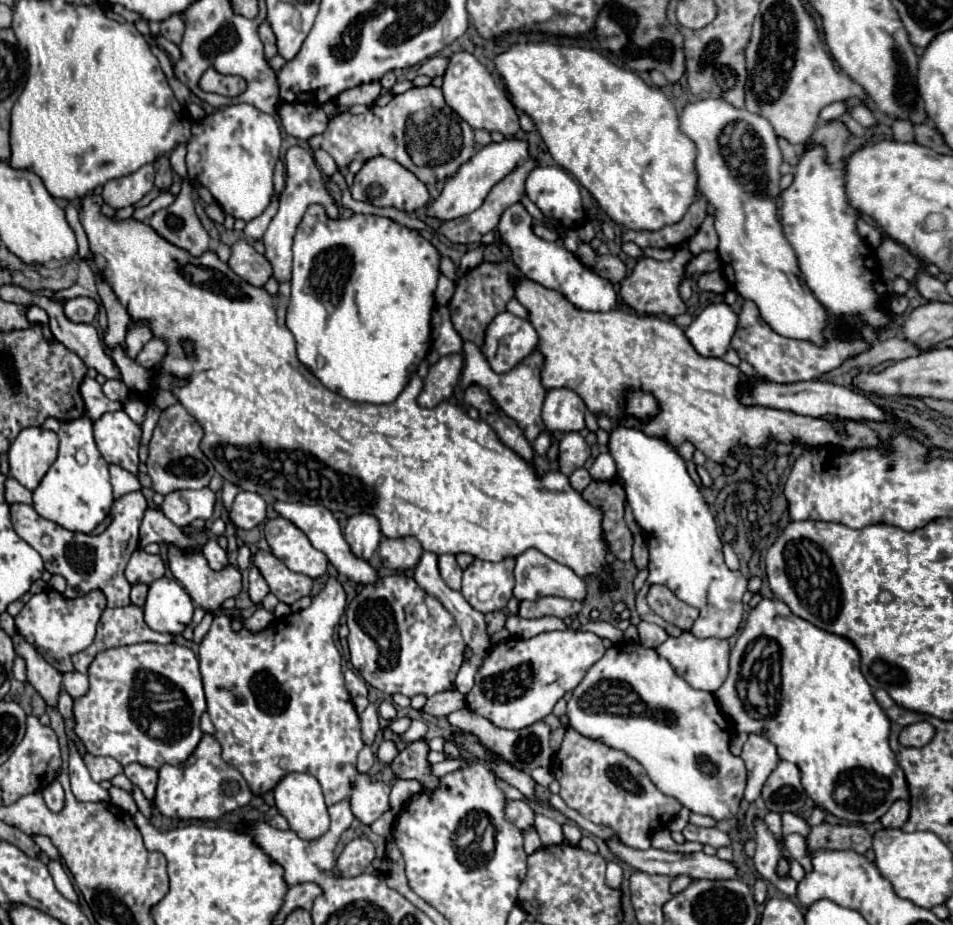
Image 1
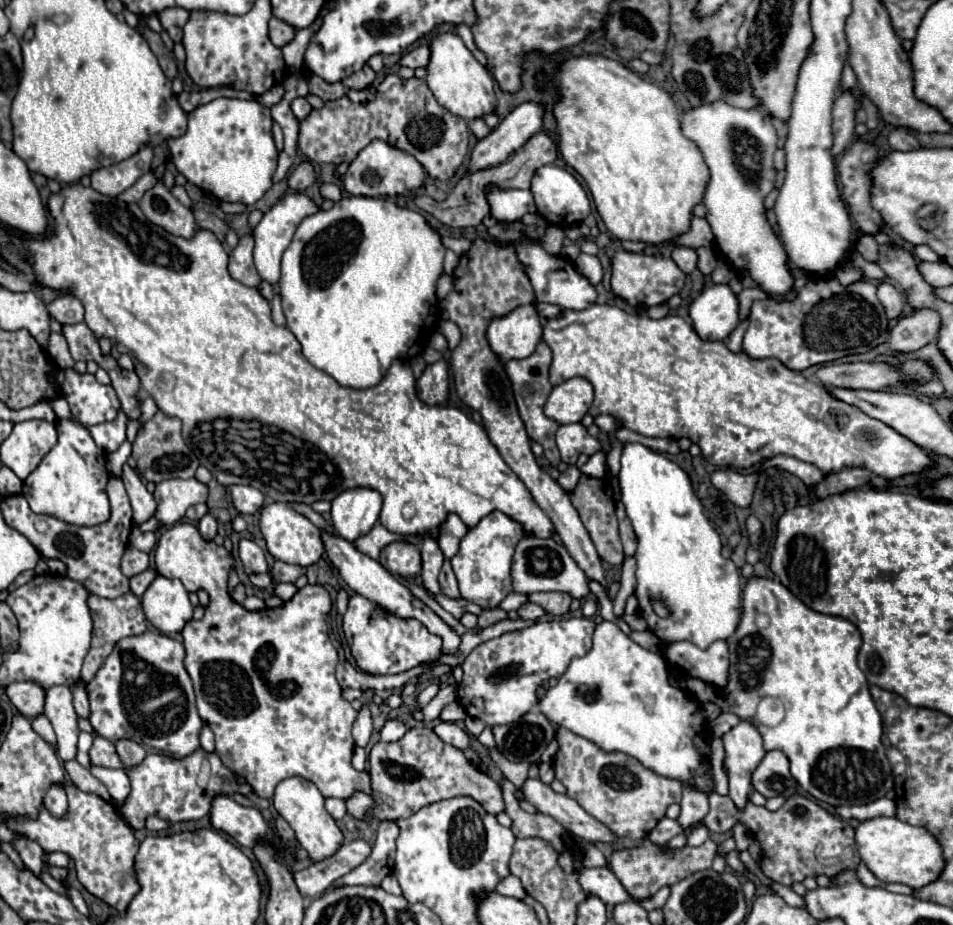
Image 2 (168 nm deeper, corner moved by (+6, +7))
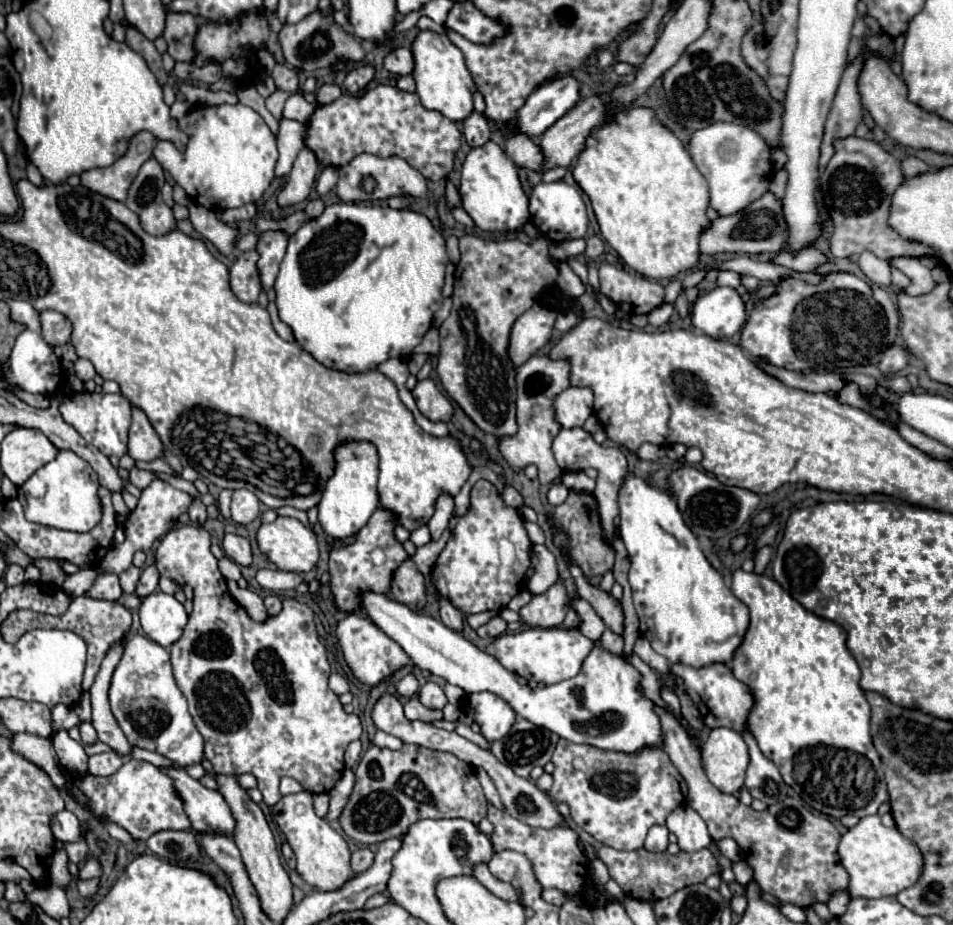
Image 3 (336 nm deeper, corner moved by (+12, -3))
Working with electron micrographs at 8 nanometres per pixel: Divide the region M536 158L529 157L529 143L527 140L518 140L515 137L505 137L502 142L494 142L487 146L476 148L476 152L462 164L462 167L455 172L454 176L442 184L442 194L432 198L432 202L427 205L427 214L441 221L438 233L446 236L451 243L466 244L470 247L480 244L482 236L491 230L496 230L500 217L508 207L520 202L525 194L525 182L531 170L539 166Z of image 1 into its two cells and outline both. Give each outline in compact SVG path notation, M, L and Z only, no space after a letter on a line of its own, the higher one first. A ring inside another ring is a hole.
M505 137L502 142L494 142L487 146L476 148L476 152L462 164L462 167L455 172L454 176L442 184L442 194L432 198L432 202L427 205L427 214L440 221L455 220L458 217L467 216L480 208L486 195L494 185L505 178L507 174L514 171L520 162L529 157L529 143L527 140L518 140L515 137Z
M528 157L527 159L524 159L514 171L507 174L505 178L491 188L480 208L477 208L477 210L474 210L474 212L467 216L458 217L455 220L441 221L442 224L440 224L438 233L446 236L446 239L451 243L461 245L466 244L470 247L480 244L482 236L487 232L491 232L491 230L497 229L500 217L502 217L504 210L507 210L508 207L520 202L525 194L525 182L528 174L530 174L533 168L539 166L539 164L540 163L536 158Z

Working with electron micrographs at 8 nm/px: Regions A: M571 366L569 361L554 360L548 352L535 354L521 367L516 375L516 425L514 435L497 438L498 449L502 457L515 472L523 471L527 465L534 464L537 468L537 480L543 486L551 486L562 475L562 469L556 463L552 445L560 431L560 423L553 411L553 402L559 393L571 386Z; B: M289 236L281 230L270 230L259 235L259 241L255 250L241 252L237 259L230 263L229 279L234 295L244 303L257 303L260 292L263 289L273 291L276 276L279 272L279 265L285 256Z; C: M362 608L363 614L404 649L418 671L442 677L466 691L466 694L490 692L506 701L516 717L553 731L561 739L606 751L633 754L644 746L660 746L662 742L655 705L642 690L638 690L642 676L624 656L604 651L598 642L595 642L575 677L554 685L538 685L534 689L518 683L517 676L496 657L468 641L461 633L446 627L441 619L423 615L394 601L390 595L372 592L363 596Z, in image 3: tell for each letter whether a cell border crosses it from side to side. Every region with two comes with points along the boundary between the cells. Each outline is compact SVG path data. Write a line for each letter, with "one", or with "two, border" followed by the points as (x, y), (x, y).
A: one
B: two, border (255, 250), (259, 255), (257, 269), (261, 285), (264, 288)
C: one

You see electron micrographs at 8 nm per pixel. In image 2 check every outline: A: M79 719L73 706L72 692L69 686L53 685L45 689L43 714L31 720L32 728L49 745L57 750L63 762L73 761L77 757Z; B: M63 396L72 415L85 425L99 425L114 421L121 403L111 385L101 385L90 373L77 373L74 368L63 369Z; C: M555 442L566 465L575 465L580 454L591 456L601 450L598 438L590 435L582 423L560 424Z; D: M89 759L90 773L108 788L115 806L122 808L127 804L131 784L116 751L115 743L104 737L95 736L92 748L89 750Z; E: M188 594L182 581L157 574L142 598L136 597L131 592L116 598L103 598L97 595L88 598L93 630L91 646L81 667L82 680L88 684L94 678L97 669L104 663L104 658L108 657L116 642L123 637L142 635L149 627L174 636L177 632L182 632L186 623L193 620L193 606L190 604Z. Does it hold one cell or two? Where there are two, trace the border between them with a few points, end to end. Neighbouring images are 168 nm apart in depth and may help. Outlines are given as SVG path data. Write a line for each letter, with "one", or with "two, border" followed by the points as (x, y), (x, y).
A: two, border (42, 714), (49, 720), (53, 729), (56, 737), (56, 748)
B: one
C: one
D: two, border (91, 765), (107, 767), (122, 768)
E: two, border (141, 598), (141, 609), (150, 626)

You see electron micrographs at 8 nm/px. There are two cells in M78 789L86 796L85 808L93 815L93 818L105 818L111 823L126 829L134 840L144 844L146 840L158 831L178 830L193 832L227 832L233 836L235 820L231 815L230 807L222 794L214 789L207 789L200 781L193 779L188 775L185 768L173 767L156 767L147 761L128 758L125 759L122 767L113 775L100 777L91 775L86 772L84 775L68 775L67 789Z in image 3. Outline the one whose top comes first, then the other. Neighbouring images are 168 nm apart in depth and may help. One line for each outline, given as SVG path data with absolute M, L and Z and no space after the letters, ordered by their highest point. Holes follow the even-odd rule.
M125 759L116 773L106 777L91 775L89 772L80 776L68 775L67 789L73 788L86 796L84 806L93 818L105 818L126 829L140 844L144 844L158 831L191 830L190 819L187 819L181 799L175 794L170 777L147 761Z
M159 767L174 784L175 794L181 799L193 832L227 832L233 836L235 820L222 794L207 789L188 775L185 768Z

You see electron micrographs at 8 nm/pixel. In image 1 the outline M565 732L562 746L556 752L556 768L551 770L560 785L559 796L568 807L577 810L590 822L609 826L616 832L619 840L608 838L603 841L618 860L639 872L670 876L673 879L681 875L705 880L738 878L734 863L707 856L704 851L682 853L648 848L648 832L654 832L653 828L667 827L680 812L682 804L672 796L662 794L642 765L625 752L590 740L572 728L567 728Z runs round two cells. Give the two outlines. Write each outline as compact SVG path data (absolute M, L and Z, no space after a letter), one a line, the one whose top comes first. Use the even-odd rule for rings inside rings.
M572 728L565 732L562 746L556 752L556 768L551 770L560 785L559 796L590 822L612 828L622 843L646 850L648 832L667 827L682 804L662 794L642 765L625 752L590 740Z
M608 838L603 840L608 846L608 850L621 862L626 863L639 872L646 872L646 874L657 874L670 876L676 879L681 875L686 875L691 879L705 879L705 880L726 880L738 878L737 868L734 863L725 862L716 856L707 856L704 851L694 853L669 852L669 850L662 850L657 848L647 848L646 850L639 850L631 848L622 843L618 838Z

